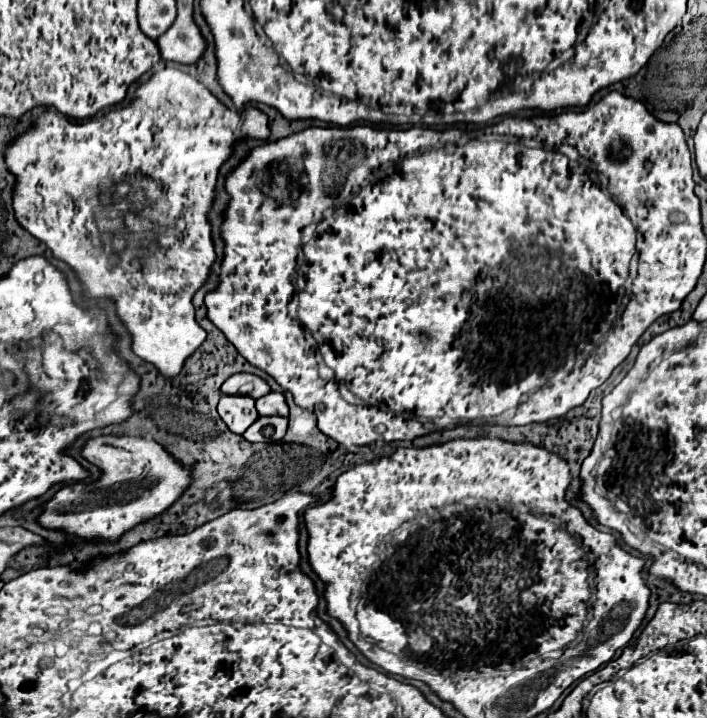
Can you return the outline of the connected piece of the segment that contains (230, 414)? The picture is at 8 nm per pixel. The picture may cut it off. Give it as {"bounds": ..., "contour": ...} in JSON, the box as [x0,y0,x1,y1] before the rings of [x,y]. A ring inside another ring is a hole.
{"bounds":[218,396,258,434],"contour":[[[222,396],[218,402],[218,414],[226,422],[226,426],[236,434],[244,434],[248,426],[254,424],[258,418],[254,398],[250,396]],[[246,408],[250,410],[250,414],[244,414]]]}

